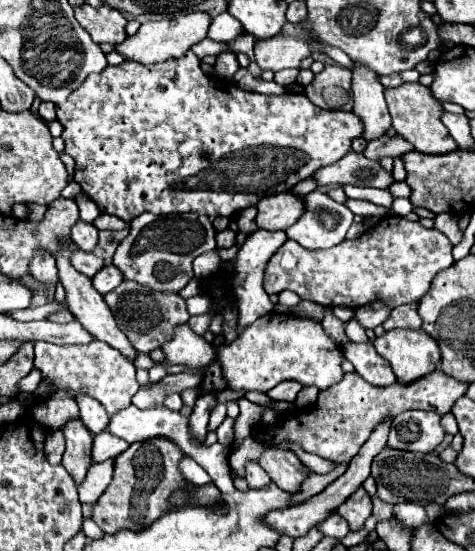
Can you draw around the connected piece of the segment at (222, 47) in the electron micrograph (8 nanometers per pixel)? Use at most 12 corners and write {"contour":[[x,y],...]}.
{"contour":[[210,37],[192,45],[192,51],[202,55],[220,55],[230,49],[226,43]]}

